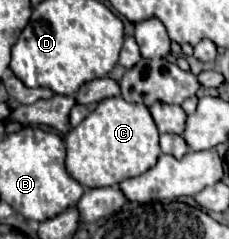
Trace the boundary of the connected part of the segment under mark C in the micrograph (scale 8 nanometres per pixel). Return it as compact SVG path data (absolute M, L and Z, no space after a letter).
M120 96L98 102L96 110L90 112L82 124L72 128L66 142L66 170L74 180L86 188L114 186L126 178L134 178L150 170L158 156L158 128L150 110L144 104L126 102Z

